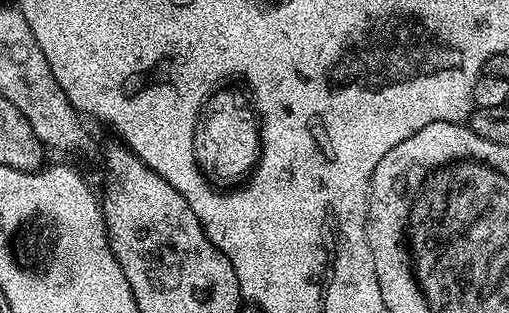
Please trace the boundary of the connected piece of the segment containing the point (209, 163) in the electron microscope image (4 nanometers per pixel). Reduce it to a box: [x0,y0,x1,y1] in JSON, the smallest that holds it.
[195,90,261,190]

